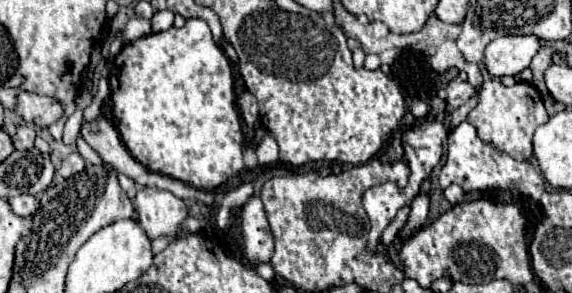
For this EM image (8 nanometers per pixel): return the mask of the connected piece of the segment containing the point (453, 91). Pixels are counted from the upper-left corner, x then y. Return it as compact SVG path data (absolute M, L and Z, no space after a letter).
M456 78L456 80L452 80L452 82L446 86L446 92L448 92L446 104L448 104L450 108L458 108L458 106L462 106L464 102L470 100L470 96L474 94L474 88L472 88L468 82L460 82L460 80Z

